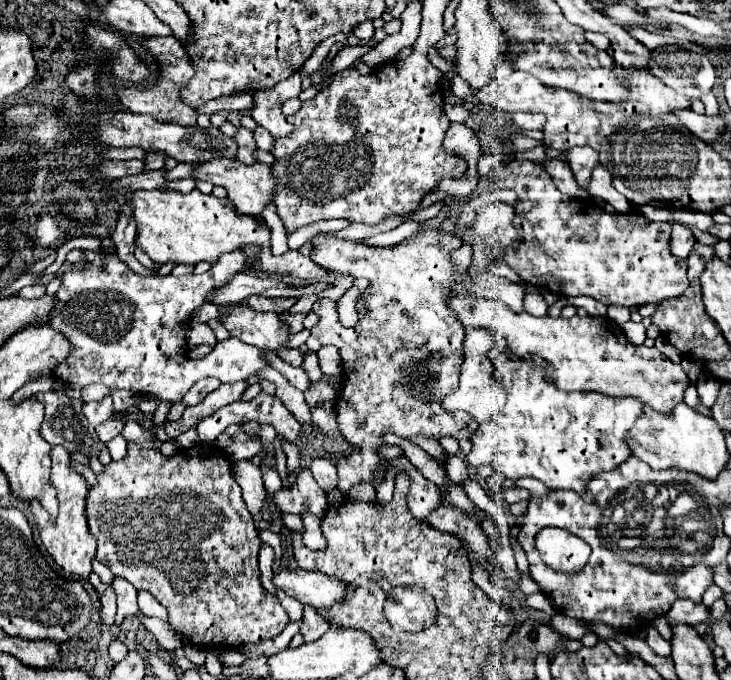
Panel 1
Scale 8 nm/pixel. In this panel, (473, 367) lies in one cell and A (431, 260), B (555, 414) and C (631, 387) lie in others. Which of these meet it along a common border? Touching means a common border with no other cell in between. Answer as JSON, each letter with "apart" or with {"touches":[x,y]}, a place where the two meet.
{"A":{"touches":[459,374]},"B":{"touches":[505,394]},"C":{"touches":[483,328]}}

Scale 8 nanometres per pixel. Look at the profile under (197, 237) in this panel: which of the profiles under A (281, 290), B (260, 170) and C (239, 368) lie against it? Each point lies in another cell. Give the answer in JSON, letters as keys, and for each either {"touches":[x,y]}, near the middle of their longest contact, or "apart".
{"A":{"touches":[264,273]},"B":{"touches":[237,208]},"C":{"touches":[240,249]}}

